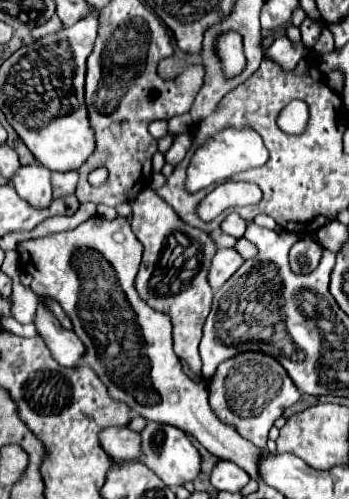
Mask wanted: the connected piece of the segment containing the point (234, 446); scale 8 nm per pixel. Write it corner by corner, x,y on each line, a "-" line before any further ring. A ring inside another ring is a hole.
99,215
83,221
79,227
55,235
47,235
43,239
25,241
19,245
21,267
25,273
31,273
31,289
37,295
47,295
55,299
63,311
73,321
73,331
81,339
85,353
83,363
89,365
97,377
105,383
109,397
115,401
123,401
133,413
141,415
147,421
161,421
181,431
193,435
209,453
219,459
227,459
245,469
253,479
257,479
257,459
261,449
247,443
233,427
221,423
207,403
207,389
203,383
191,381
181,367
181,361
175,359
173,343
171,343
171,321
165,313
159,313
143,303
143,299
135,291
135,275
139,271
143,245
133,235
129,219
117,217
113,221
105,221

